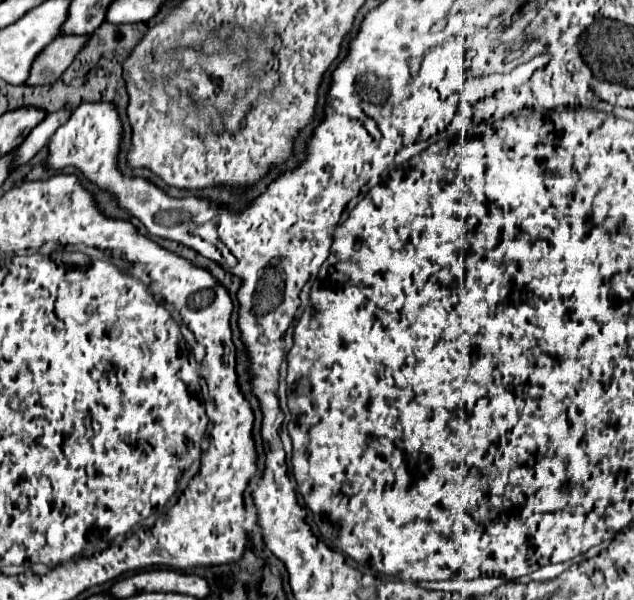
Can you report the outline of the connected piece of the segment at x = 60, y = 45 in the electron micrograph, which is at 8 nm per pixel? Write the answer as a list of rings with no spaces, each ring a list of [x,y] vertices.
[[[60,35],[56,41],[52,41],[36,57],[36,63],[32,63],[30,79],[28,79],[26,85],[48,85],[48,83],[56,83],[56,79],[60,79],[60,75],[74,61],[76,53],[82,49],[84,39],[88,39],[88,37]]]

